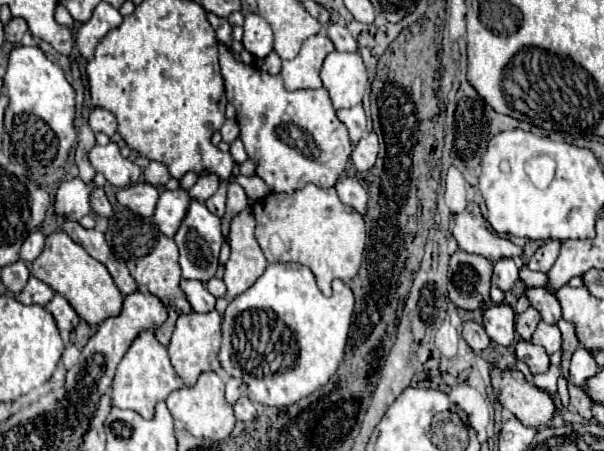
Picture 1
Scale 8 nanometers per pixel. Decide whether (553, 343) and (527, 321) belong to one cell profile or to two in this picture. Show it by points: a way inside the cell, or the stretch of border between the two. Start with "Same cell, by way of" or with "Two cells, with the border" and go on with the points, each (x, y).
Two cells, with the border (531, 342), (531, 337), (533, 336), (533, 333), (535, 332), (537, 325), (542, 320)

